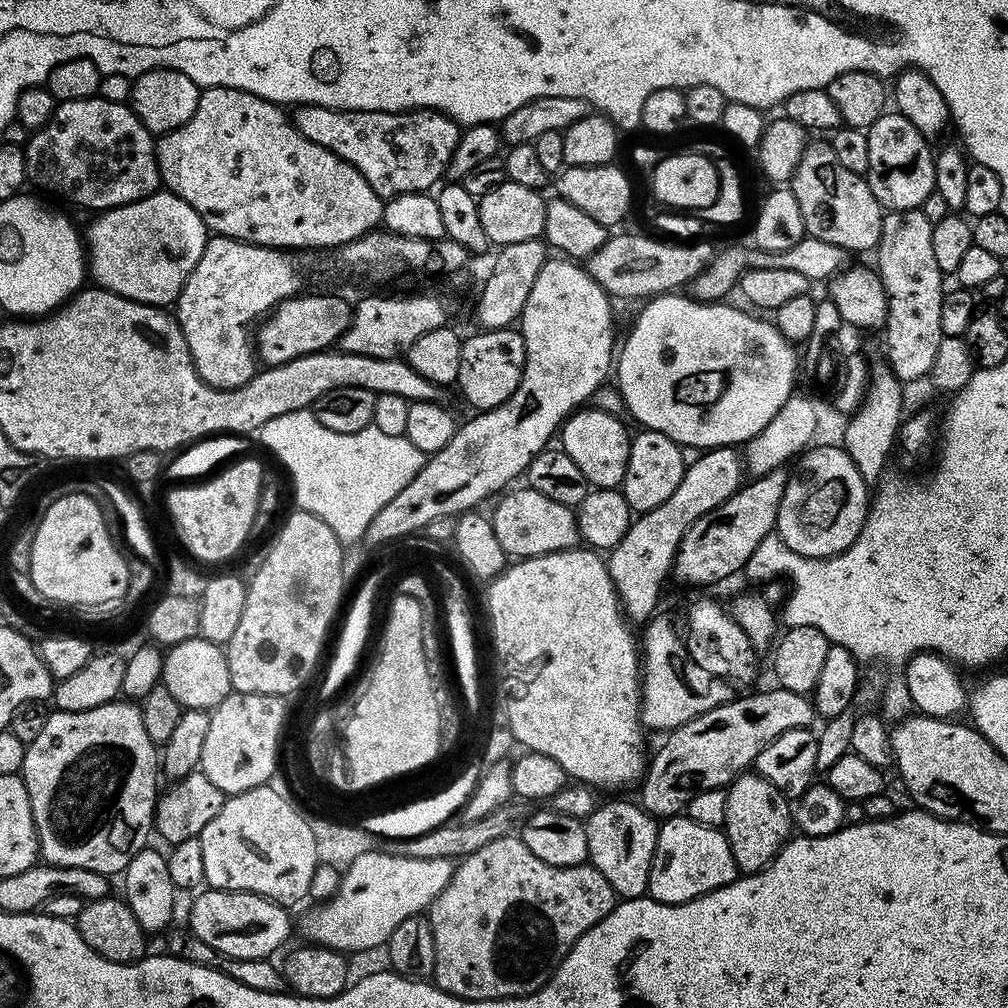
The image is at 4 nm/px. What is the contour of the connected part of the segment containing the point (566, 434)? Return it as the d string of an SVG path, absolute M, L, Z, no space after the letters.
M599 406L590 407L581 407L567 417L558 432L559 447L570 454L570 459L578 465L582 474L586 474L592 488L620 488L626 478L632 436L617 413L607 412Z

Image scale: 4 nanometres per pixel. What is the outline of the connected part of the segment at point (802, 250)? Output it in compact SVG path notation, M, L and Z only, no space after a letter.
M805 235L798 246L790 246L785 252L762 252L748 248L728 248L725 252L717 251L711 262L696 275L690 285L690 292L695 299L705 302L720 302L725 299L728 291L739 285L741 276L750 268L785 268L786 270L798 270L798 274L806 274L810 282L827 281L836 275L849 263L850 253L842 246L834 246L830 242L822 242L818 238Z

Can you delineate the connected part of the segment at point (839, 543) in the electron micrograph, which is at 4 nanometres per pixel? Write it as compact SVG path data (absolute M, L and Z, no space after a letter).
M812 446L799 457L800 465L796 469L791 469L788 485L782 494L782 502L778 510L775 531L782 542L790 546L803 556L836 556L840 552L845 552L858 538L862 530L864 520L868 517L868 506L870 503L870 488L864 483L862 474L858 474L858 466L847 454L843 447L836 448L816 448Z

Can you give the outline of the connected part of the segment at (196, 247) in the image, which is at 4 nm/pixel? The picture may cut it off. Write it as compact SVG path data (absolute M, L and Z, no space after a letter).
M158 190L146 197L101 211L99 216L85 231L86 264L97 285L127 300L137 300L139 304L153 306L171 305L182 290L186 278L198 266L198 258L202 258L202 250L206 246L209 232L202 222L201 216L188 202L183 202L172 192Z

